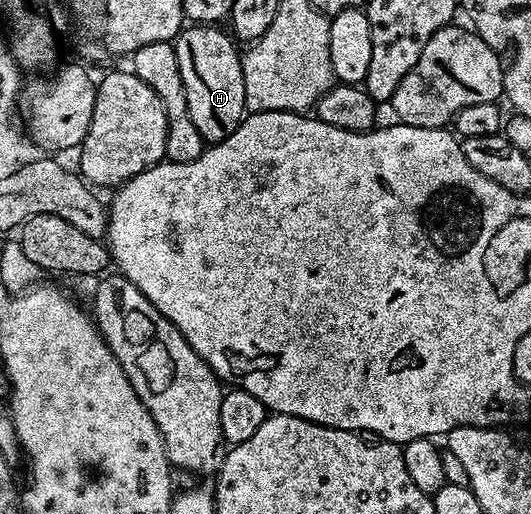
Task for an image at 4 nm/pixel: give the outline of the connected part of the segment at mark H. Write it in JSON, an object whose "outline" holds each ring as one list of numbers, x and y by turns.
{"outline":[[192,24,180,29,175,38,176,53,178,54,178,74,182,74,182,86,186,94,186,110,190,114,190,122,198,126,198,134,209,145,222,142,240,124,246,115,246,86,242,78,242,56,236,47,237,41,220,26,211,24]]}

